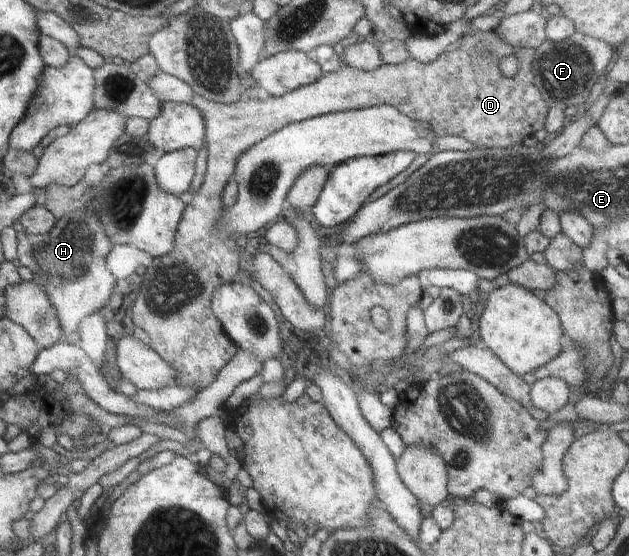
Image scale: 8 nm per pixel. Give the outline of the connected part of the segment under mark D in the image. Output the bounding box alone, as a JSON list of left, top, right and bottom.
[131,31,548,391]

